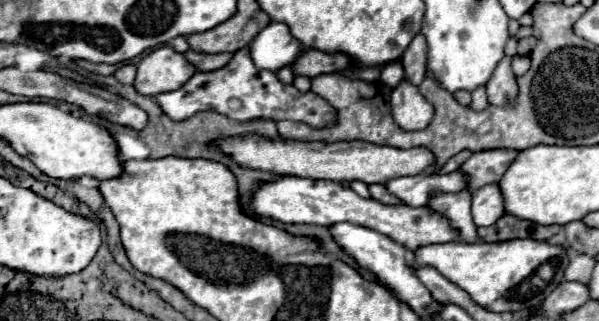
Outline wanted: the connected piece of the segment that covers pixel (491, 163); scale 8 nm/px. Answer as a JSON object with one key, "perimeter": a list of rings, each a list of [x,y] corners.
{"perimeter":[[[490,149],[490,151],[480,151],[474,153],[460,169],[472,177],[470,187],[478,191],[480,187],[488,183],[500,181],[500,175],[508,169],[508,163],[516,159],[518,151],[508,151],[508,149]]]}

